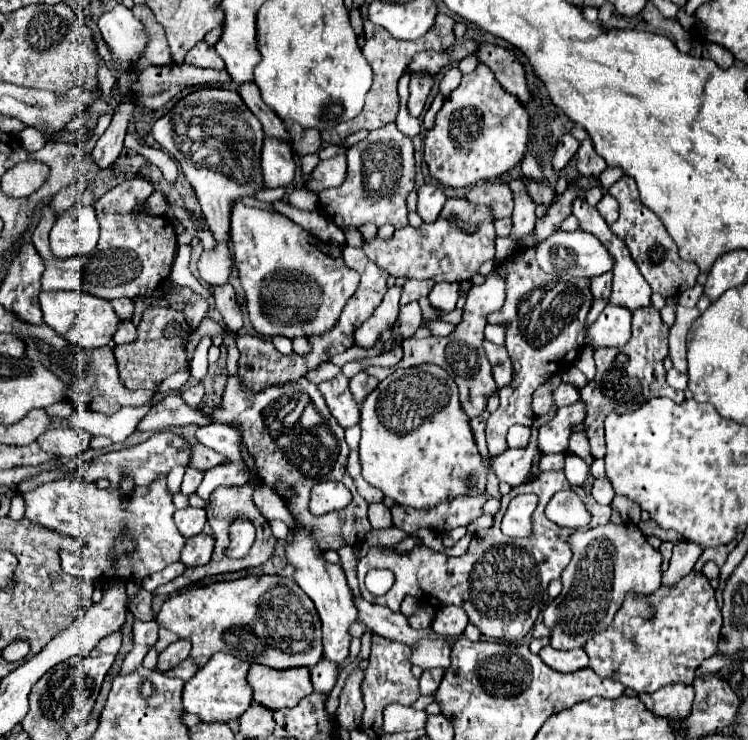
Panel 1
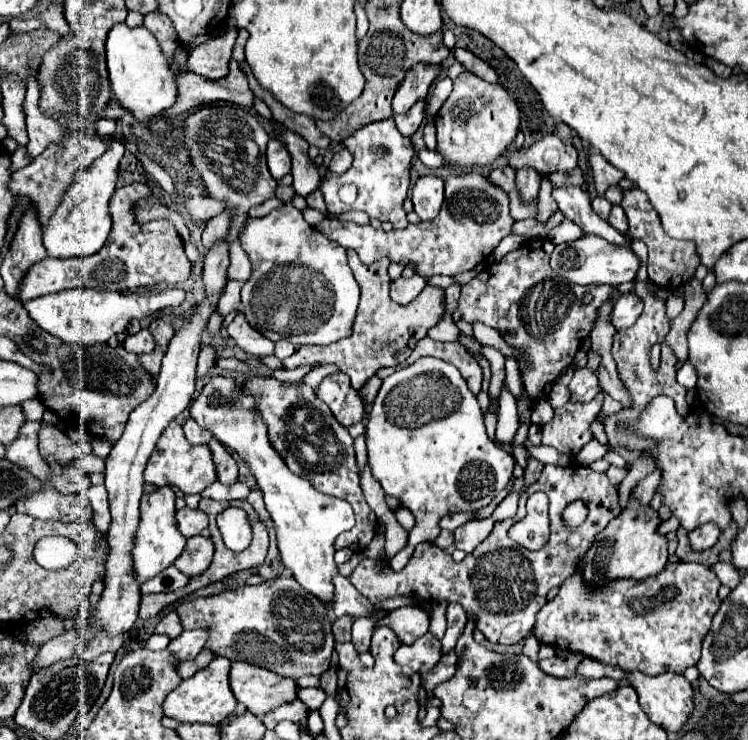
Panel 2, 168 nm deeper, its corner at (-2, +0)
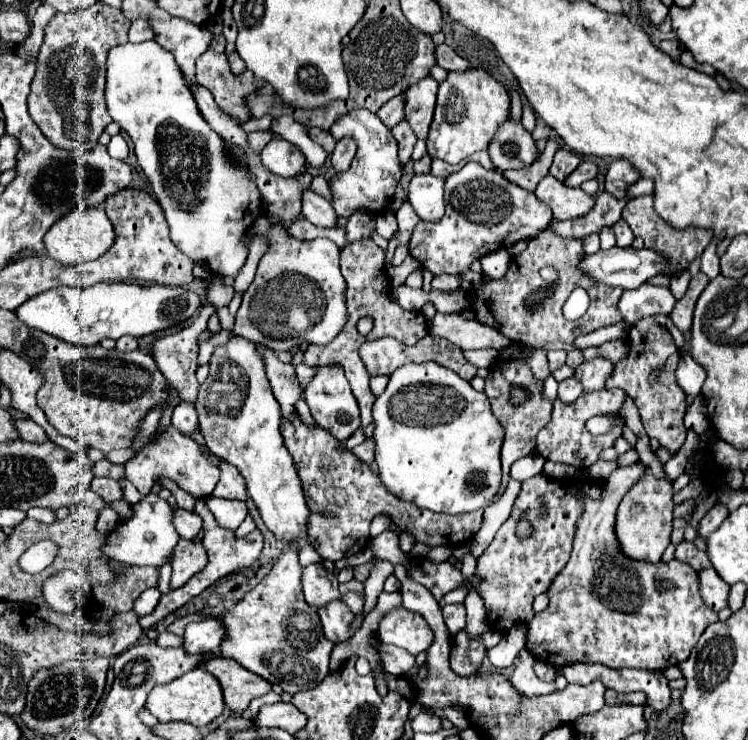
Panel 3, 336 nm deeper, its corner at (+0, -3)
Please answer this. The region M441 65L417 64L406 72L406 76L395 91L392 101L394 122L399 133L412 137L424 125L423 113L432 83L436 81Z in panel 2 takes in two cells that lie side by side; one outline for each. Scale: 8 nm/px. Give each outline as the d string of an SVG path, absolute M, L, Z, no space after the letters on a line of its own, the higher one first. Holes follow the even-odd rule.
M417 64L406 72L406 76L395 91L392 101L393 114L403 114L416 102L426 101L432 83L436 81L441 65Z
M426 101L416 102L408 112L403 114L394 115L394 122L399 129L399 133L405 135L405 137L412 137L419 127L424 125L423 113L425 109Z

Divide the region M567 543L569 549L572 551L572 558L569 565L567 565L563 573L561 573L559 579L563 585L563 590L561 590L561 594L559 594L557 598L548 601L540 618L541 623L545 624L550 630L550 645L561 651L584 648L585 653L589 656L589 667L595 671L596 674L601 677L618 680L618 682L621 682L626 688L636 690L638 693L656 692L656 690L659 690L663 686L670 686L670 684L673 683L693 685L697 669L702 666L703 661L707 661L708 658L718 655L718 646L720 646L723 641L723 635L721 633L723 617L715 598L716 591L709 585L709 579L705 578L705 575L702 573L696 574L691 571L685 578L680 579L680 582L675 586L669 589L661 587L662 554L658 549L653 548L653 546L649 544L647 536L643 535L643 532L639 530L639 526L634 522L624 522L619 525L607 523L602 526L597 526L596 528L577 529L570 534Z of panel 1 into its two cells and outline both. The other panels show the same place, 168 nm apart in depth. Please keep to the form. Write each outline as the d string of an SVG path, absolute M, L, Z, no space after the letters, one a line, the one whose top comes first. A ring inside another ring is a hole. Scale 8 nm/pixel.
M634 522L619 525L607 523L596 528L577 529L570 534L567 543L572 558L559 579L563 590L557 598L548 601L540 618L541 623L550 630L550 645L561 651L584 648L587 641L607 630L629 593L634 593L636 597L646 596L658 590L662 584L662 554L649 544L647 536Z
M691 571L689 575L680 579L678 584L670 587L669 589L659 587L658 590L654 590L653 593L640 597L636 597L634 593L629 593L628 596L625 597L625 601L621 605L621 609L617 611L612 624L608 626L607 630L601 631L600 634L596 634L594 638L591 638L591 640L587 641L584 649L585 653L587 653L587 656L589 656L589 667L599 676L618 680L618 682L621 682L621 684L626 686L626 688L636 690L638 693L656 692L656 690L659 690L663 686L670 686L670 684L673 683L693 685L697 669L702 666L703 661L707 661L708 658L712 658L712 656L718 655L718 646L720 646L723 641L723 635L721 633L723 617L715 598L716 591L709 584L709 579L705 578L705 575L702 573L696 574L695 572Z

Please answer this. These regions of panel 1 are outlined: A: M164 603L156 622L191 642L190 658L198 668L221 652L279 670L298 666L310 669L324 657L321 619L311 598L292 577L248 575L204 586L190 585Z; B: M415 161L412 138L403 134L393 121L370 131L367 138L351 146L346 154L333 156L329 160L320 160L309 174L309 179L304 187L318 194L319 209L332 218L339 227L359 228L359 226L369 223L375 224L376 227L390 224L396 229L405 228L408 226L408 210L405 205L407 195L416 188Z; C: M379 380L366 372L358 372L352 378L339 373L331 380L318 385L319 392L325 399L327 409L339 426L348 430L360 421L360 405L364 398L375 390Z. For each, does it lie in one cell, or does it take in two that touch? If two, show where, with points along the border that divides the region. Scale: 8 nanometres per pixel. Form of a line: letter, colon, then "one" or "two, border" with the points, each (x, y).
A: one
B: two, border (346, 154), (347, 166), (344, 180), (337, 186), (322, 189), (317, 193)
C: two, border (350, 379), (350, 394), (360, 404)

